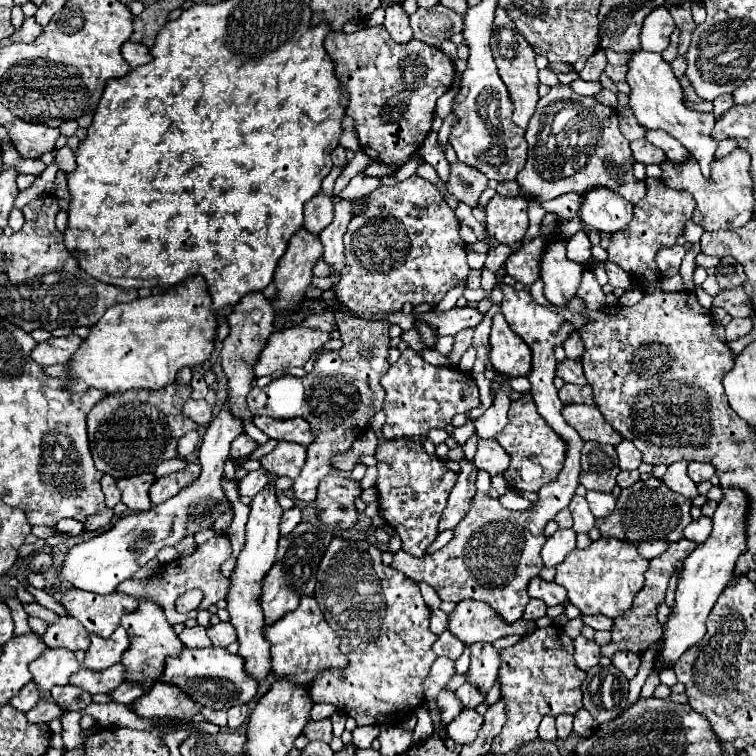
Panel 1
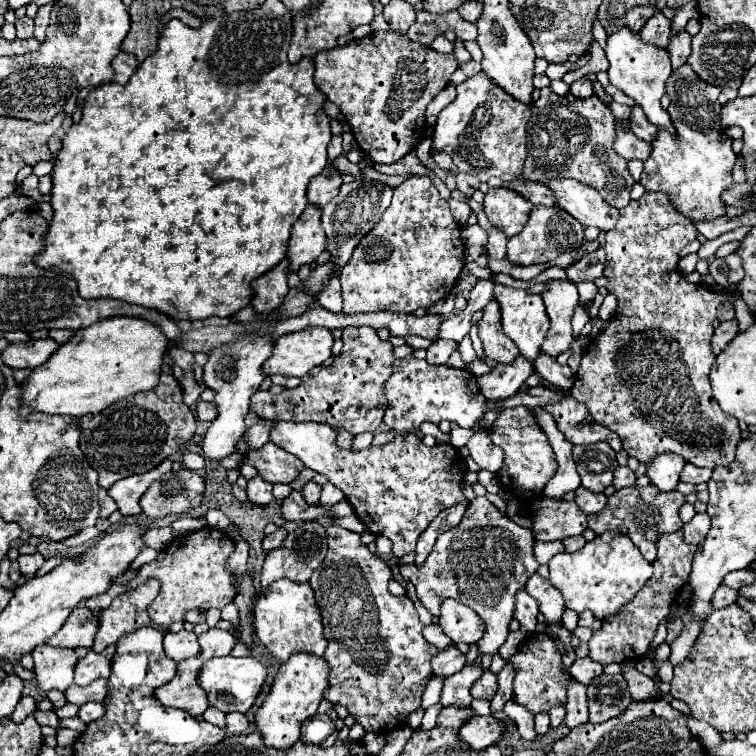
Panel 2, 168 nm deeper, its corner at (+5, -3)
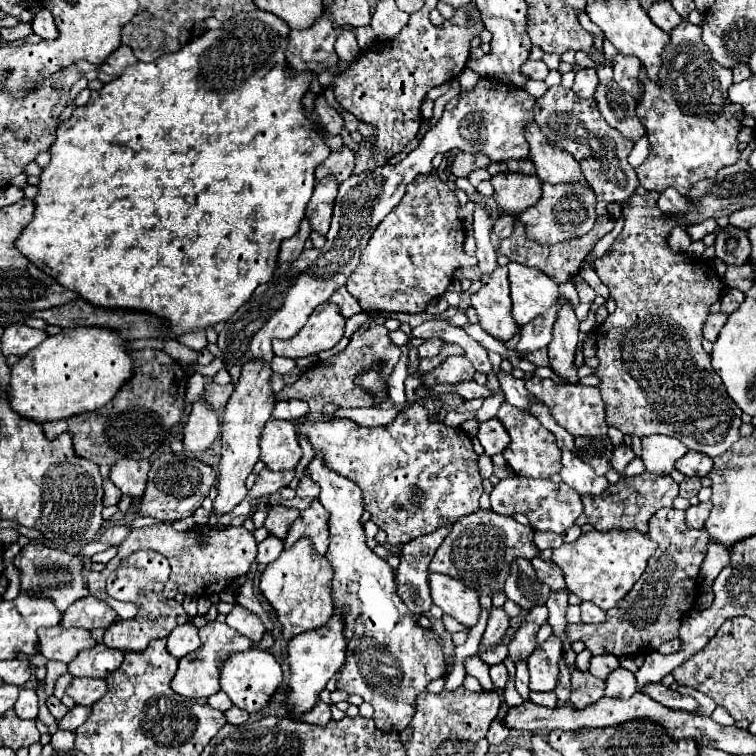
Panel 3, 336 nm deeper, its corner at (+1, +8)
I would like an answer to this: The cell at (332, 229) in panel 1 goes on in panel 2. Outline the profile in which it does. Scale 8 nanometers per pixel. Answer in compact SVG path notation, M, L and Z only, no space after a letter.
M339 272L327 276L327 284L323 284L323 292L319 292L317 300L319 304L323 304L323 308L331 310L331 312L339 312L341 310L341 284L339 284Z

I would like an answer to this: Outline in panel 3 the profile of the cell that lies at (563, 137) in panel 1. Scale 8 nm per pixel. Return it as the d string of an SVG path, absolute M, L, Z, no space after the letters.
M555 85L535 103L535 121L549 137L549 141L563 151L571 153L581 165L589 187L595 191L599 201L619 203L635 193L639 187L635 169L627 163L627 155L633 149L633 141L623 137L617 129L611 129L601 117L595 99L579 99L571 89Z

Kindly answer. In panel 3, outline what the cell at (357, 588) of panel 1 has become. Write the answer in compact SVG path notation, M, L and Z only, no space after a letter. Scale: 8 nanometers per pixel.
M315 449L315 457L307 465L307 471L309 477L319 483L319 501L331 513L331 543L325 557L335 569L333 603L335 609L343 611L345 637L349 641L337 689L347 691L349 695L361 695L363 701L371 703L377 729L385 733L401 733L415 715L415 697L425 691L429 681L447 675L443 647L439 645L435 631L421 629L417 625L419 617L399 599L395 573L387 561L377 557L365 545L363 525L359 521L363 513L361 489L347 477L333 473L325 465L323 451L319 449Z

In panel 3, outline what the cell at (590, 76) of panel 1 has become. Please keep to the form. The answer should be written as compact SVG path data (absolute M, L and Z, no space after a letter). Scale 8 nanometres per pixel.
M579 69L575 73L575 83L573 83L573 91L577 97L581 99L589 99L595 93L597 87L597 73L595 69Z

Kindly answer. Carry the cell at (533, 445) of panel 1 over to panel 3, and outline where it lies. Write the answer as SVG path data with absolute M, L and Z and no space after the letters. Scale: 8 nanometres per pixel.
M505 401L497 413L497 419L503 421L505 429L511 435L511 443L503 451L503 457L515 475L545 479L545 477L561 471L561 451L555 443L555 435L551 431L543 429L543 425L539 425L539 421L535 421L535 417L531 417L529 413L523 413L521 409L515 409L513 405L507 405L507 401Z

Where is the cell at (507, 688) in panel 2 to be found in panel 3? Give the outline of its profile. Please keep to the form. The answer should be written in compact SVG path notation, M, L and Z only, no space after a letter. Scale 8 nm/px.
M523 623L515 635L515 639L509 643L509 657L513 661L527 659L535 649L535 633L539 631L537 623Z

